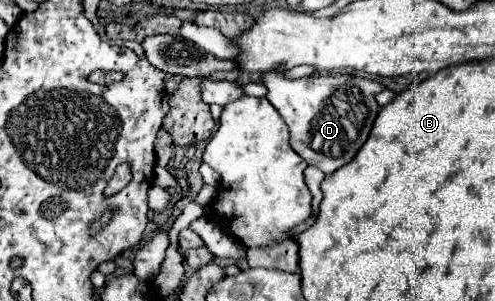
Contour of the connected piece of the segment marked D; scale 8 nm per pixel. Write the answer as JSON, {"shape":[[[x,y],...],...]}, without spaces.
{"shape":[[[283,67],[261,75],[267,87],[267,99],[289,127],[289,143],[307,165],[319,167],[323,173],[333,173],[349,163],[359,147],[367,141],[377,119],[379,105],[375,95],[385,87],[379,81],[359,75],[313,75],[301,79],[287,79]]]}

